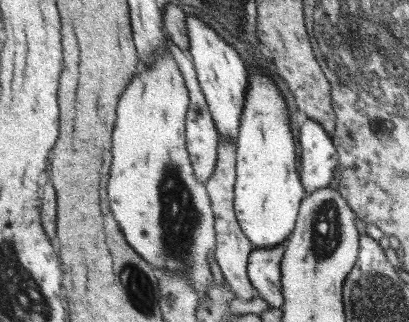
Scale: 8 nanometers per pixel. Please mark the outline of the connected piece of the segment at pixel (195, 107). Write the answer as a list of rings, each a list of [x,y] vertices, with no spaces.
[[[166,34],[166,40],[168,40],[168,50],[174,56],[176,64],[178,64],[178,68],[182,72],[182,78],[186,82],[188,94],[190,94],[190,106],[188,106],[187,113],[187,150],[191,154],[196,177],[200,182],[206,184],[211,176],[215,174],[216,167],[219,164],[219,133],[207,104],[207,98],[200,87],[200,80],[193,66],[193,57],[190,52],[185,54],[184,51],[179,49],[168,34]]]

